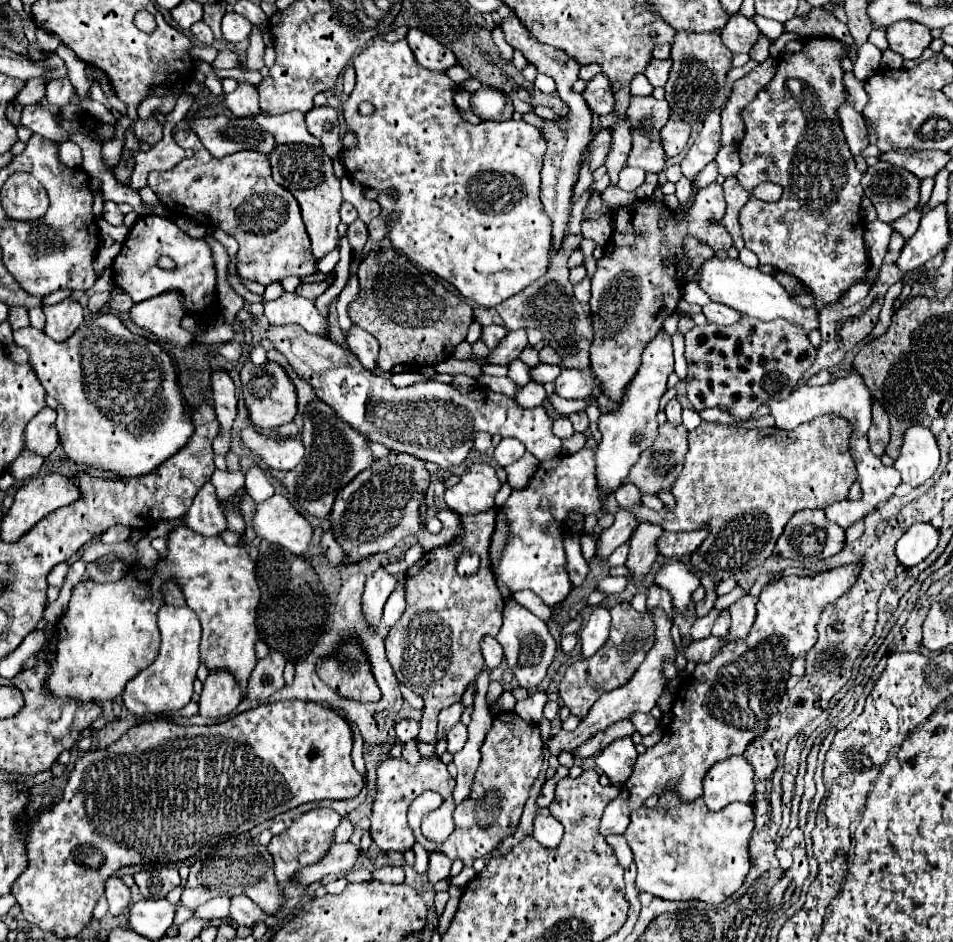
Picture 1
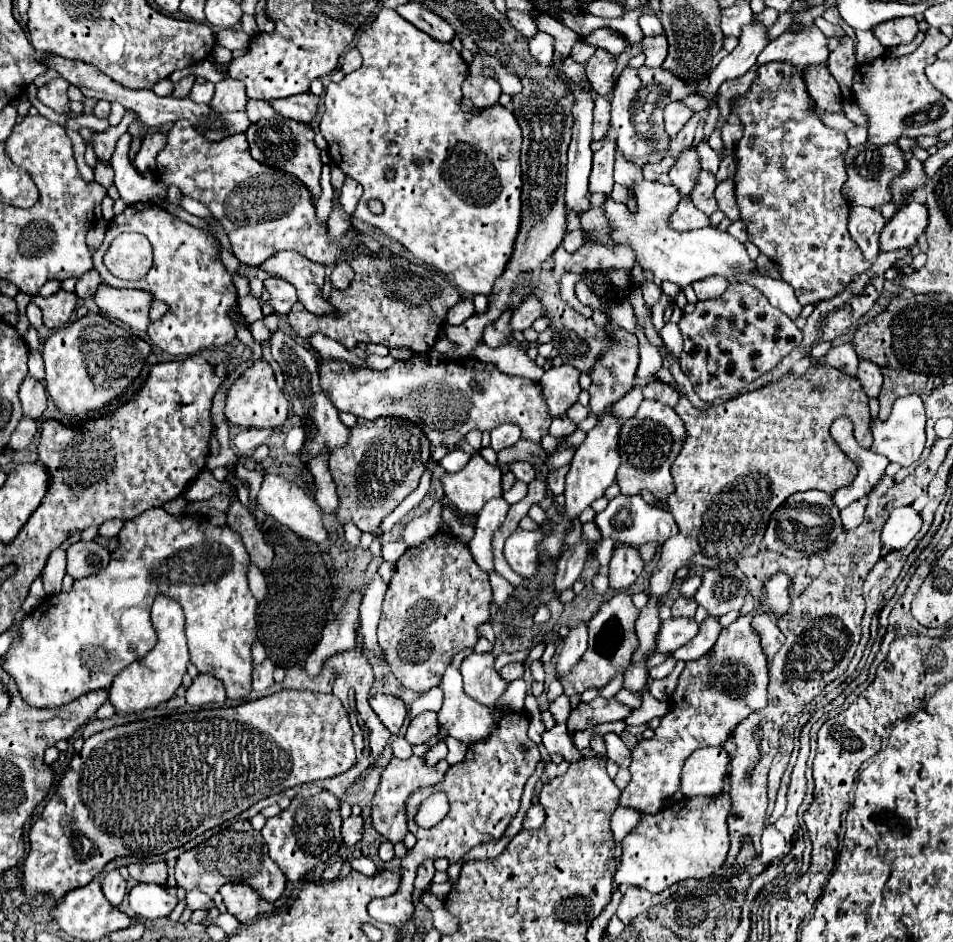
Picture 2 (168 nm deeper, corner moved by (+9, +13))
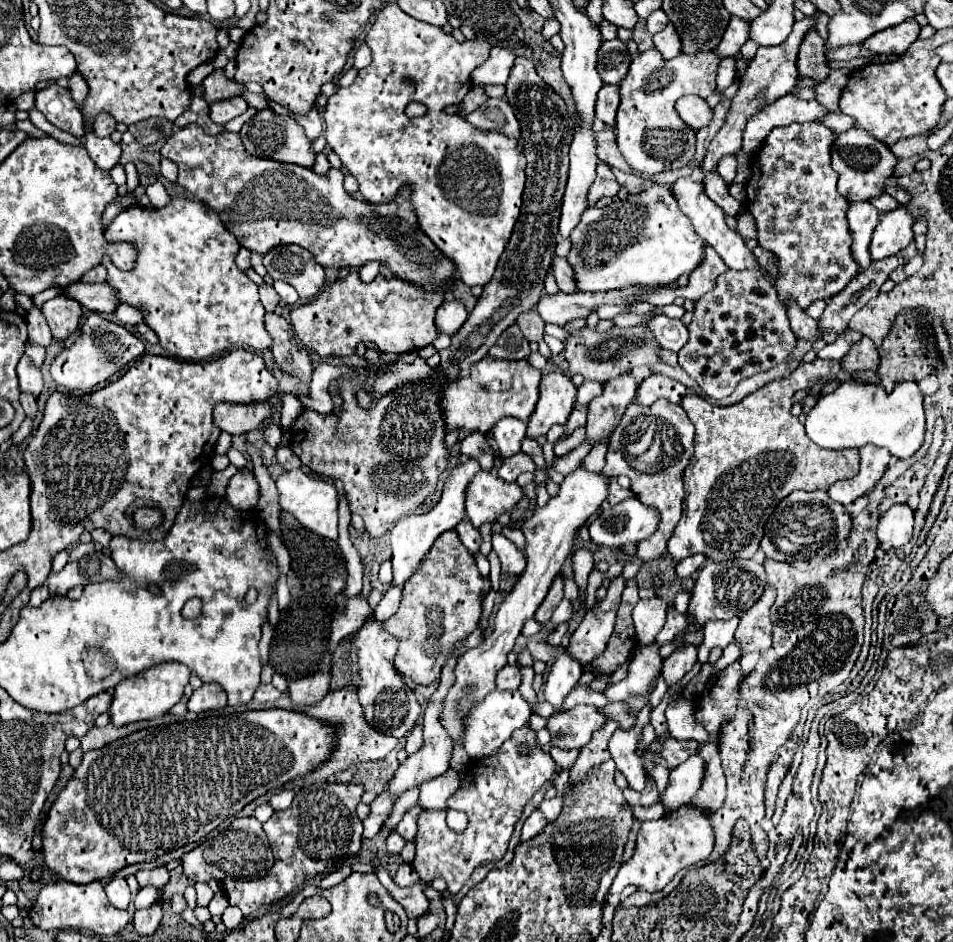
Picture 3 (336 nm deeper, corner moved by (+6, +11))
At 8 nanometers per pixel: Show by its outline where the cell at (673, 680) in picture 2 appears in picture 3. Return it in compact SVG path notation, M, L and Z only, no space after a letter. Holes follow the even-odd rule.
M649 705L644 706L639 712L634 725L630 729L618 729L608 743L608 749L612 753L612 759L616 763L616 769L624 773L628 779L628 785L634 791L644 789L644 779L646 771L642 765L642 759L638 755L638 743L642 737L642 727L650 722L650 713L652 709Z

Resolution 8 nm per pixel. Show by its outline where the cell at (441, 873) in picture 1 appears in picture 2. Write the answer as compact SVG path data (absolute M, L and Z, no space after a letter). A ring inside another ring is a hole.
M427 859L427 863L423 863L423 867L419 867L417 871L417 879L415 879L415 889L423 889L431 883L435 875L435 867L433 867L433 859Z

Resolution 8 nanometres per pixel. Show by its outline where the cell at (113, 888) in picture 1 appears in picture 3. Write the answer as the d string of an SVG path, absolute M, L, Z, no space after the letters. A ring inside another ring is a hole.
M112 877L108 883L106 883L106 895L108 895L108 901L118 907L118 909L128 909L130 905L130 889L128 889L128 883L126 879L122 877Z

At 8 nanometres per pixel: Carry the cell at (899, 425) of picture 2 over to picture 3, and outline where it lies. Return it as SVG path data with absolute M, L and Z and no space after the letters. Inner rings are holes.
M846 381L812 407L804 425L808 437L824 449L864 447L866 443L874 443L878 447L886 447L898 459L908 459L924 441L922 391L914 381L898 383L892 393L884 393L878 383Z

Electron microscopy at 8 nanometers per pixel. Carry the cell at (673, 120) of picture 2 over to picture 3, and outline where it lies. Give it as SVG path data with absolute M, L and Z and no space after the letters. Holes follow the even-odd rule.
M694 95L680 97L676 103L676 111L692 129L702 129L712 121L712 109L702 97L694 97Z

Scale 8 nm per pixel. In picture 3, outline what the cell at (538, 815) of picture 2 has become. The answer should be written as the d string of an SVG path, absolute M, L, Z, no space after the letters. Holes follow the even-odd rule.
M534 811L526 821L524 821L524 827L522 827L522 841L530 841L532 837L536 837L546 825L546 819L542 815L542 811Z

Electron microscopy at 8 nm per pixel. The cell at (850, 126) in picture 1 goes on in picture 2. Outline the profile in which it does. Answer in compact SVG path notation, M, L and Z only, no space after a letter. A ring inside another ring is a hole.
M823 65L805 67L805 81L811 99L817 103L819 109L829 113L843 113L841 89L827 67Z

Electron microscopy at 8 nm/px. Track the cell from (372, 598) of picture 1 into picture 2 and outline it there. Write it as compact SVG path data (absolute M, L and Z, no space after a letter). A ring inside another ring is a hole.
M359 591L351 593L345 605L341 607L341 611L337 613L337 617L325 625L321 641L317 643L317 647L313 649L313 653L305 663L309 675L317 675L327 657L353 649L357 645L357 629L361 625L361 617L359 617L361 599L363 595Z

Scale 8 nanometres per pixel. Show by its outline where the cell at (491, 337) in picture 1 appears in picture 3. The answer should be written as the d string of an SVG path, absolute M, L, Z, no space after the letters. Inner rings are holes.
M510 325L496 341L496 345L488 351L494 359L526 359L530 355L528 341L522 337L518 325Z

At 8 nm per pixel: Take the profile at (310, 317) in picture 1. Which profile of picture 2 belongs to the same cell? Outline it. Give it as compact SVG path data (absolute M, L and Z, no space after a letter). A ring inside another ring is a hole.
M269 277L265 281L265 289L269 291L269 303L271 303L275 315L287 315L291 311L291 307L297 303L297 291L285 279Z

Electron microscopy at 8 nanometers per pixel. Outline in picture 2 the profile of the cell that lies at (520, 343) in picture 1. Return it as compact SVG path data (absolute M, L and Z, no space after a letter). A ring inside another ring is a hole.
M527 297L511 315L511 321L509 321L509 327L511 331L525 331L527 327L531 327L531 323L543 315L543 307L537 299L533 297Z

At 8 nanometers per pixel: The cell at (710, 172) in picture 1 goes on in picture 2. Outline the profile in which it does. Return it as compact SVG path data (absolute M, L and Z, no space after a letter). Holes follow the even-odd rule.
M713 105L711 109L709 109L711 113L709 113L709 117L707 117L707 121L705 121L705 131L703 131L703 141L707 141L709 137L711 137L711 133L713 133L713 129L715 129L715 123L717 123L717 119L719 119L719 109Z

